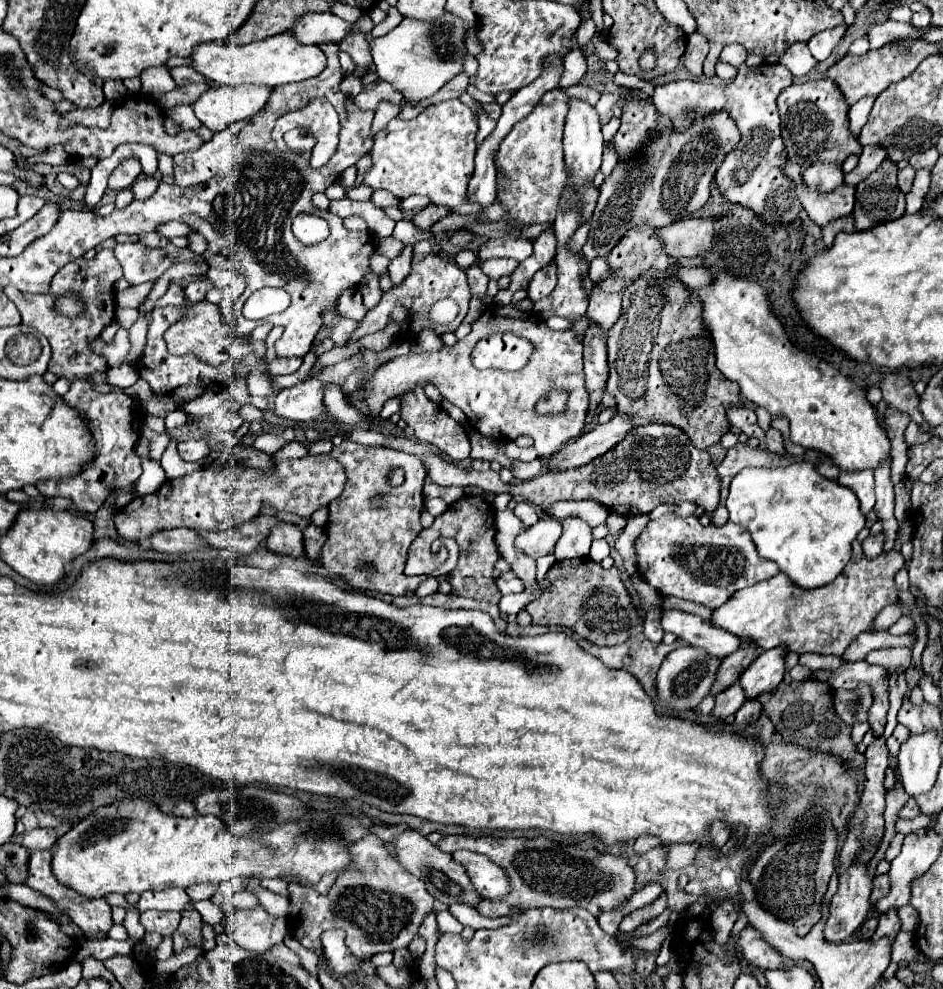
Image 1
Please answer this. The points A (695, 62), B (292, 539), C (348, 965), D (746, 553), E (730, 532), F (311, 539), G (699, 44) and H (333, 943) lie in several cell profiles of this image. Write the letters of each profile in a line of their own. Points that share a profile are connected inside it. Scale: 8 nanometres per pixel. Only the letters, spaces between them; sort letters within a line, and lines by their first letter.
A G
B
C H
D E
F

